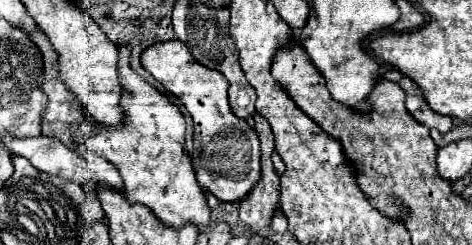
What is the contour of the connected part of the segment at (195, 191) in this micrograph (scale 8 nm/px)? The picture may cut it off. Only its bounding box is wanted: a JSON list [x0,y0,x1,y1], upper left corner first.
[75,45,211,229]

